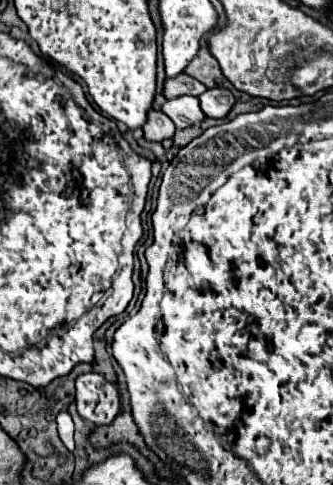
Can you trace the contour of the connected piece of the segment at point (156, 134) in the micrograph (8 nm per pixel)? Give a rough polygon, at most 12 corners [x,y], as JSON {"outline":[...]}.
{"outline":[[150,110],[144,138],[162,142],[174,136],[174,122]]}

